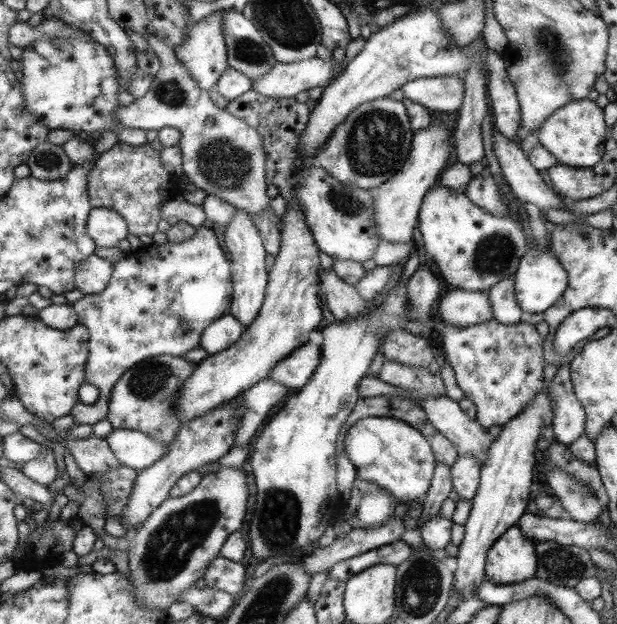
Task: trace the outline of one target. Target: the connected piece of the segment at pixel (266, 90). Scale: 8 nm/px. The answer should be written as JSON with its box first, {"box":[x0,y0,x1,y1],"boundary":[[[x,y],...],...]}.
{"box":[251,56,344,99],"boundary":[[[316,56],[298,63],[276,62],[274,67],[252,82],[251,90],[270,99],[293,97],[300,91],[329,84],[343,69],[344,63],[336,68],[334,59],[324,62]]]}

